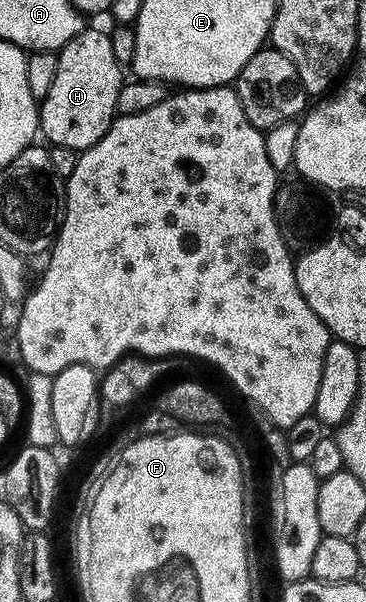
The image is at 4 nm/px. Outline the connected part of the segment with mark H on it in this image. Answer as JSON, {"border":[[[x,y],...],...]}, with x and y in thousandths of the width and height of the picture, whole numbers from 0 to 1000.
{"border":[[[246,45],[227,47],[216,61],[178,75],[156,96],[150,136],[109,174],[109,221],[137,233],[139,243],[232,251],[295,224],[325,193],[322,166],[333,161],[339,115],[317,105],[303,56]]]}

